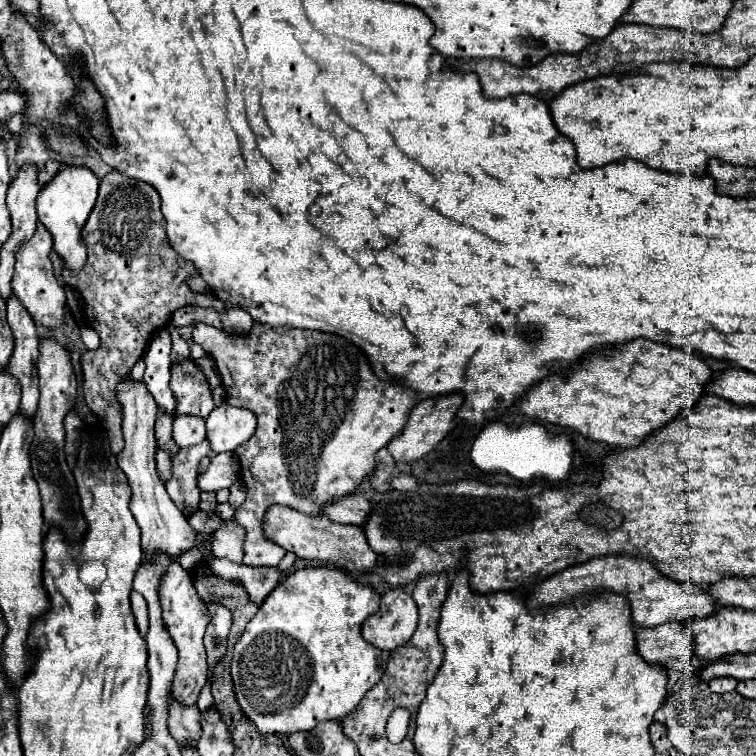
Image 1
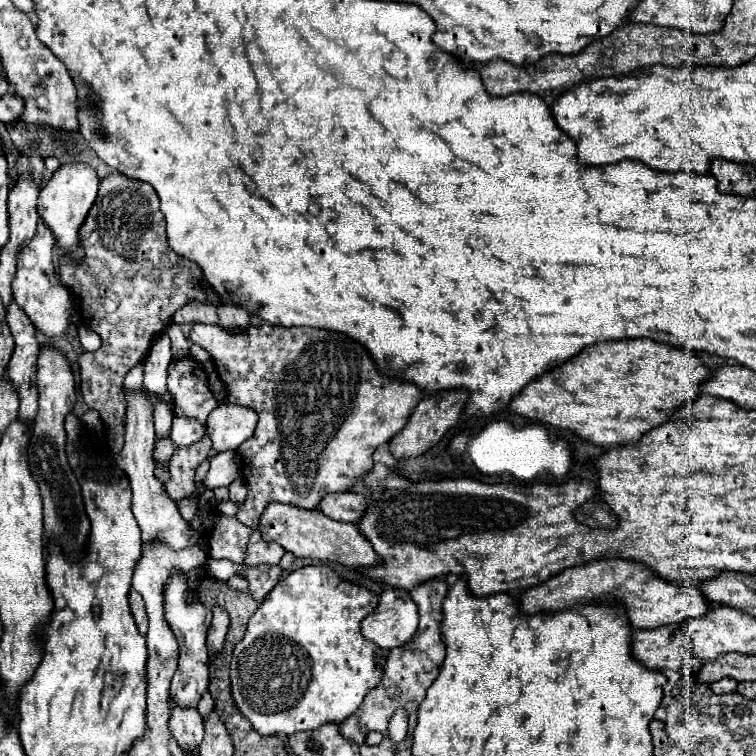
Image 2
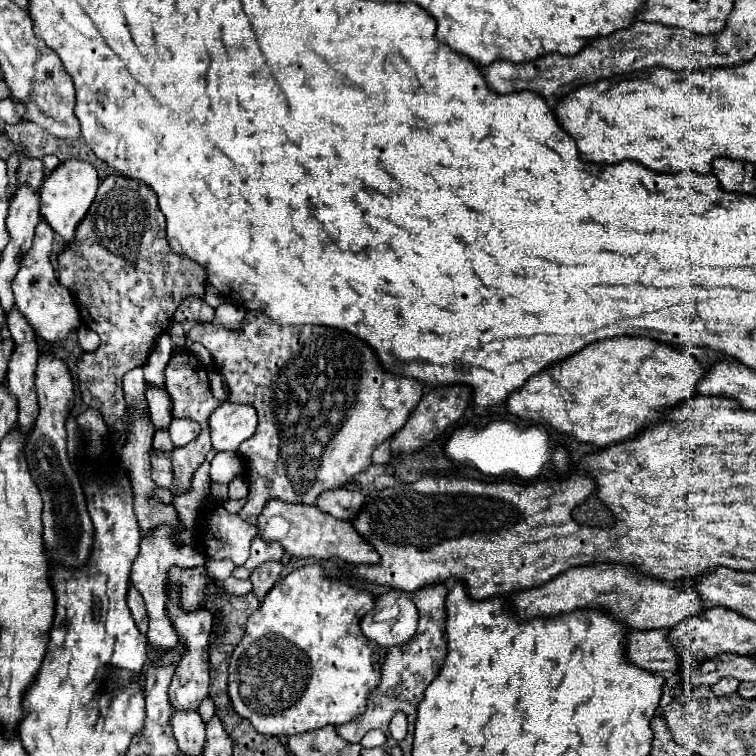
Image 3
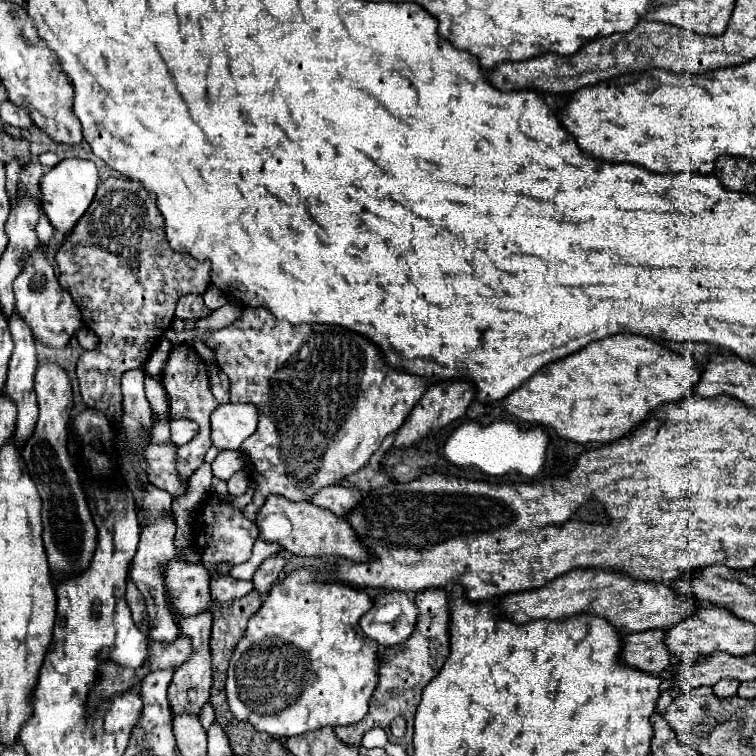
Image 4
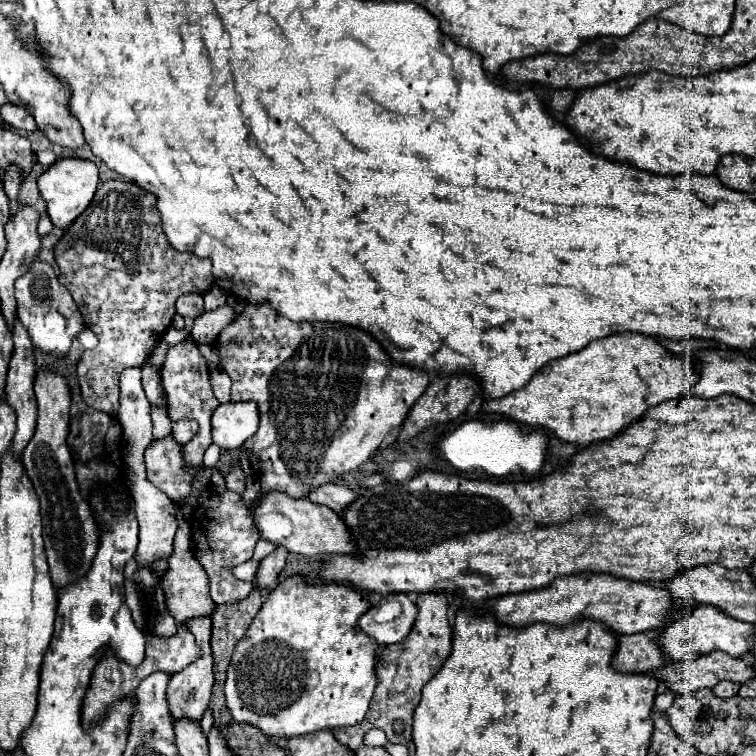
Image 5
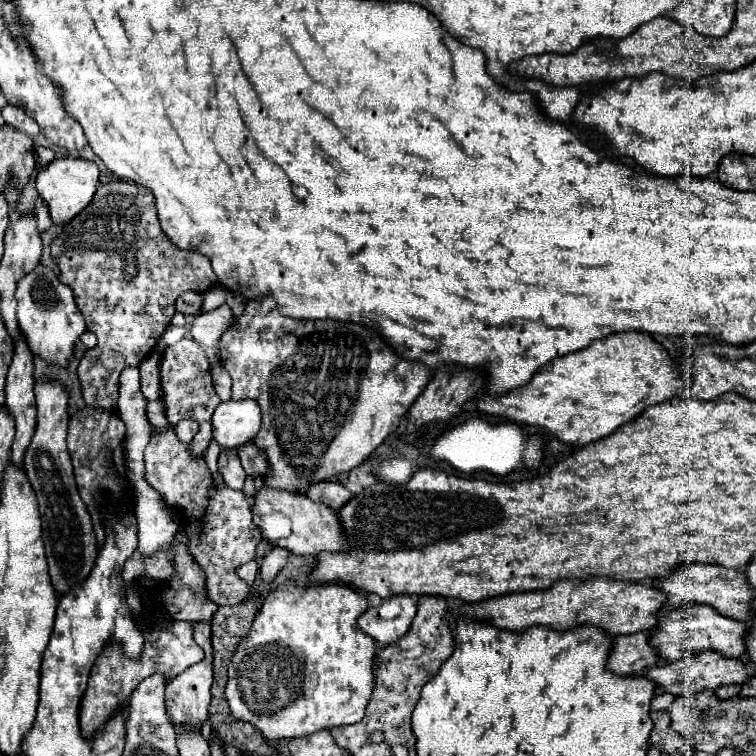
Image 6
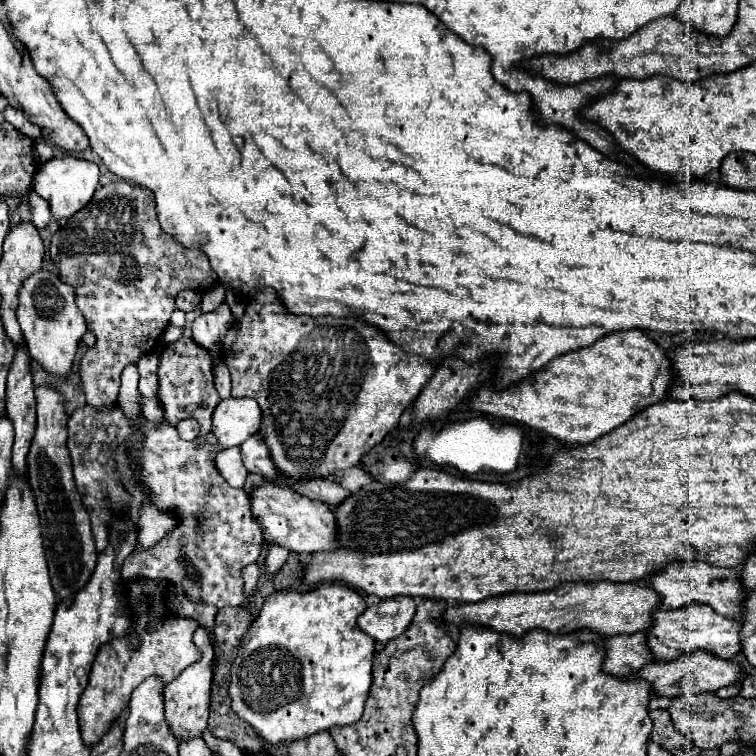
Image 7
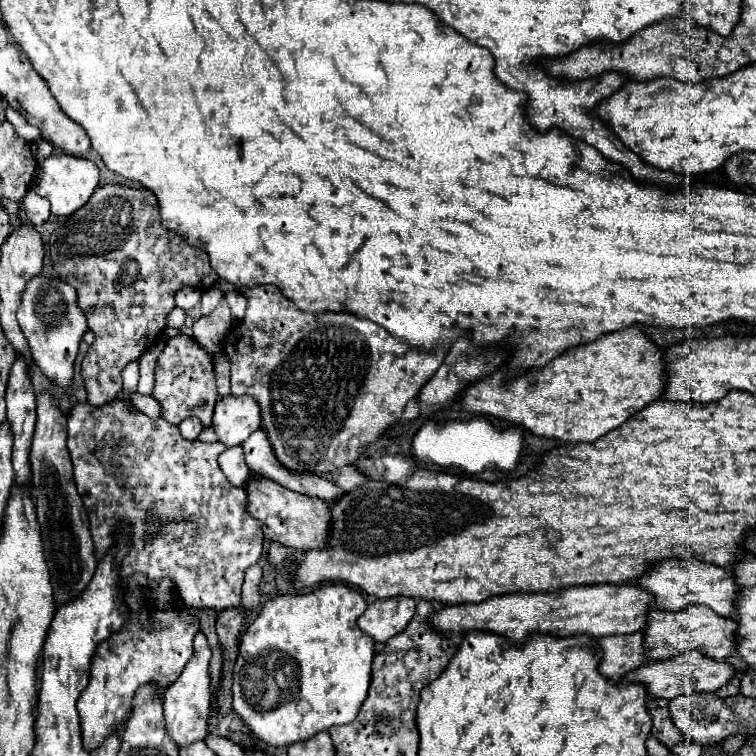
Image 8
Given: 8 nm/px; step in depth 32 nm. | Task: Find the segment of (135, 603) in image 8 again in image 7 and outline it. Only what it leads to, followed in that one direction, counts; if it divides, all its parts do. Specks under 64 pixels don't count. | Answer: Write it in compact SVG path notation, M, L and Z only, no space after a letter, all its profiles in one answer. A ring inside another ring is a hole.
M136 576L128 580L126 586L128 586L128 604L134 612L132 630L140 640L138 648L132 648L132 644L124 636L112 638L110 642L100 646L96 654L90 672L90 682L78 702L82 740L88 748L96 746L108 732L108 728L112 728L112 724L124 716L130 704L130 696L138 684L142 684L150 676L156 676L166 686L176 676L180 676L180 672L188 664L200 658L192 642L192 634L196 632L198 622L192 618L176 616L168 608L166 586L170 584L166 580L148 580L144 576Z

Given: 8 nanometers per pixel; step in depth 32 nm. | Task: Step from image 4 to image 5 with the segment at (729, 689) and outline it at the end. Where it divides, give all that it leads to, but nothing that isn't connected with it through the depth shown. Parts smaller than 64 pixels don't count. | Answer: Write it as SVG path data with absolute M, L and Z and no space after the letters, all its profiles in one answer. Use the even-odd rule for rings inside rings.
M724 682L724 684L718 684L718 686L714 688L714 694L716 694L718 698L732 698L732 696L738 694L738 690L740 690L740 684Z

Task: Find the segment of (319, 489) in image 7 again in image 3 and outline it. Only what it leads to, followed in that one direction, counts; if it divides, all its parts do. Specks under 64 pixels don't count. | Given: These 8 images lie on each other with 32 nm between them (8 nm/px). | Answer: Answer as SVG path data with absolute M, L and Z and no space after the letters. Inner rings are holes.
M336 488L336 490L324 490L318 500L316 506L332 516L338 516L342 520L350 520L352 516L356 516L358 508L362 508L364 504L364 496L358 490L348 490L348 488Z

